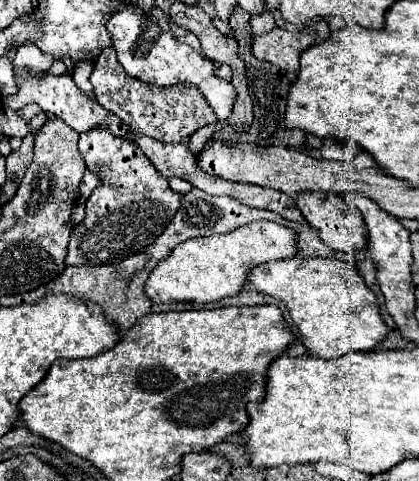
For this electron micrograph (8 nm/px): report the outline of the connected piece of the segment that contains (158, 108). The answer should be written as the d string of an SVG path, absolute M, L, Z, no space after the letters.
M112 46L102 50L94 60L90 82L98 104L126 122L126 126L130 126L130 134L142 134L162 142L182 142L198 128L216 122L214 110L210 110L210 104L202 94L198 94L198 90L194 90L194 86L150 86L138 78L130 78L118 64Z

